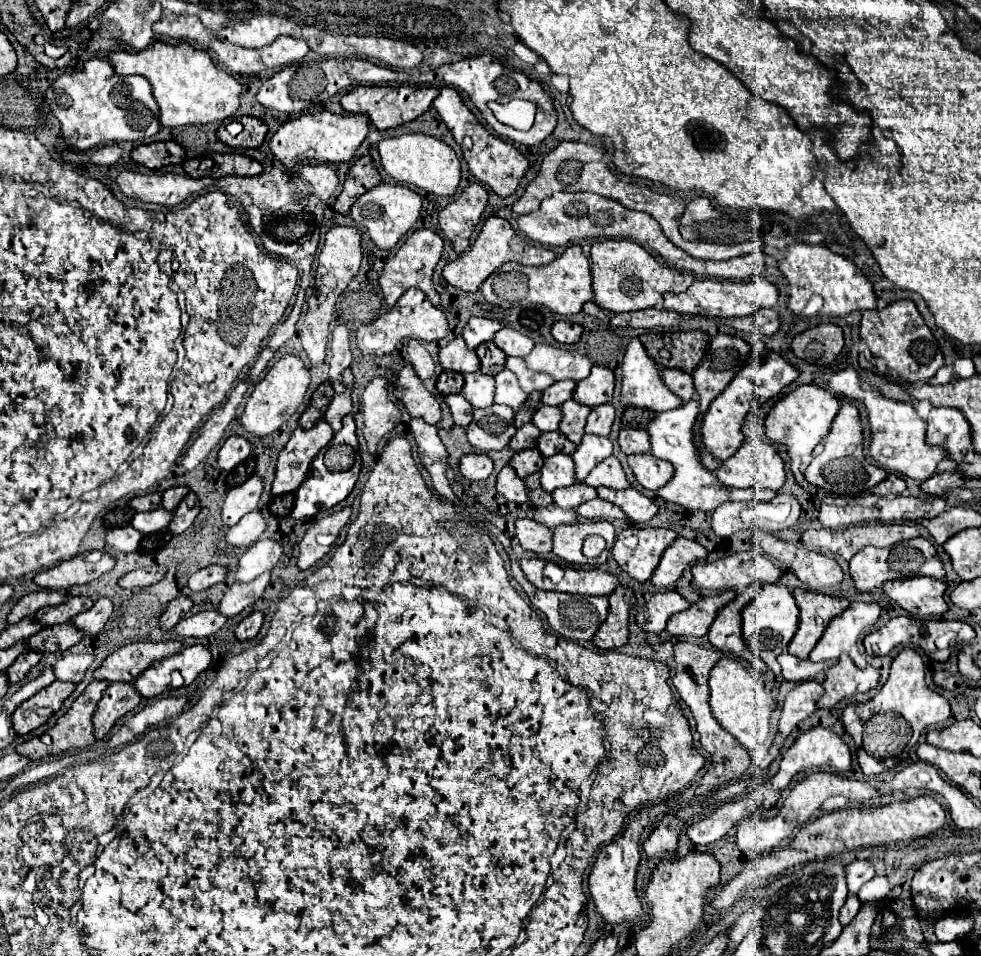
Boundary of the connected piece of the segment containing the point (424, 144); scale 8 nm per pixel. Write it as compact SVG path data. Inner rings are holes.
M424 133L400 135L394 139L382 139L378 143L384 171L402 185L410 185L434 195L454 195L460 183L460 161L456 153L436 137Z

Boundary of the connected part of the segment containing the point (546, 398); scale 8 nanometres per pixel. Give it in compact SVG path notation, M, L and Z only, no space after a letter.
M558 381L554 385L550 385L544 393L542 393L542 403L544 405L556 405L560 407L566 399L572 397L576 383L574 381Z

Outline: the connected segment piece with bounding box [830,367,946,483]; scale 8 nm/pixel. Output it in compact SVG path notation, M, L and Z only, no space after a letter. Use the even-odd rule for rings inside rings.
M848 367L846 371L838 371L830 379L830 389L834 393L840 393L846 399L860 399L868 411L868 423L870 423L870 457L880 463L882 469L890 473L898 473L902 477L910 477L916 483L922 483L924 479L932 477L936 473L938 461L946 457L944 447L932 447L926 443L926 423L916 415L914 407L908 403L898 403L894 399L888 399L880 395L878 391L870 389L864 391L860 387L860 379L856 369Z

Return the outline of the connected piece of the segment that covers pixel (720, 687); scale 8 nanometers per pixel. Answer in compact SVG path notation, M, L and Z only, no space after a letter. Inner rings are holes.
M724 657L710 671L710 707L714 719L734 735L748 751L762 747L770 735L770 717L772 717L772 699L766 693L762 681L754 679L740 661Z

